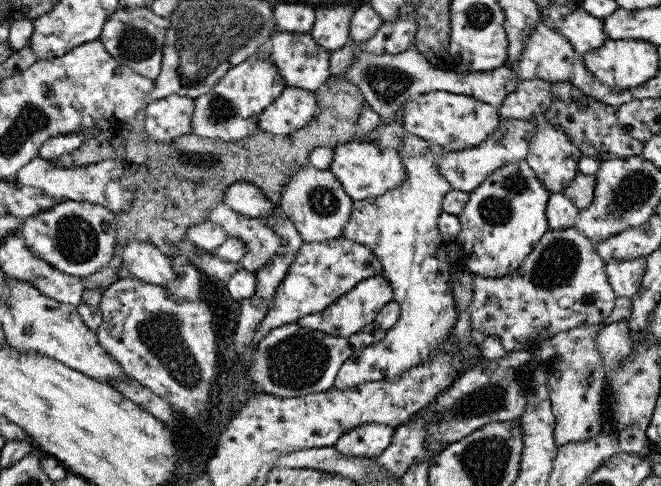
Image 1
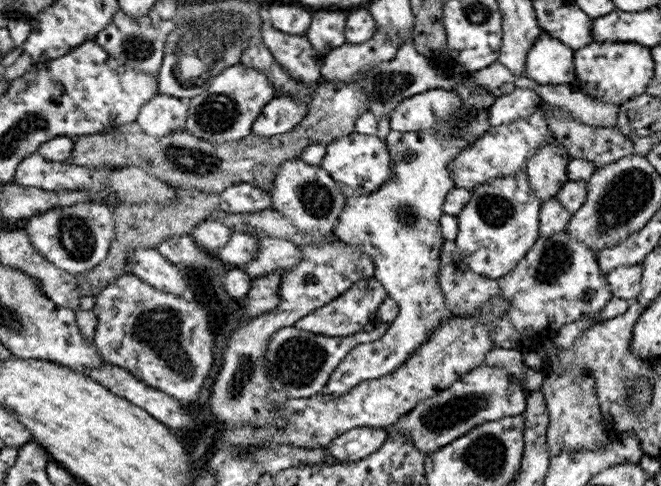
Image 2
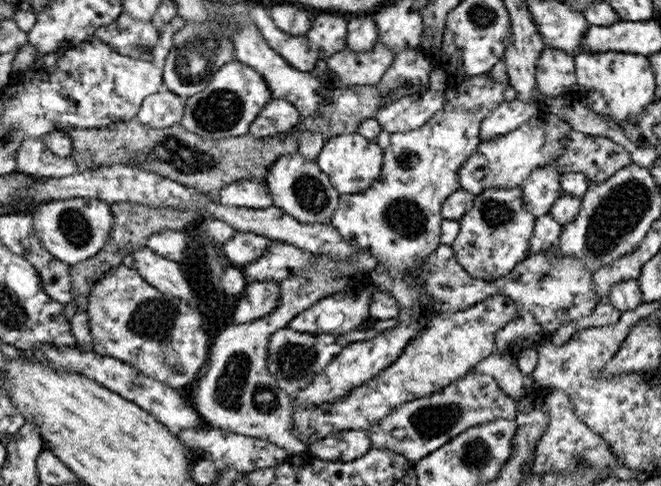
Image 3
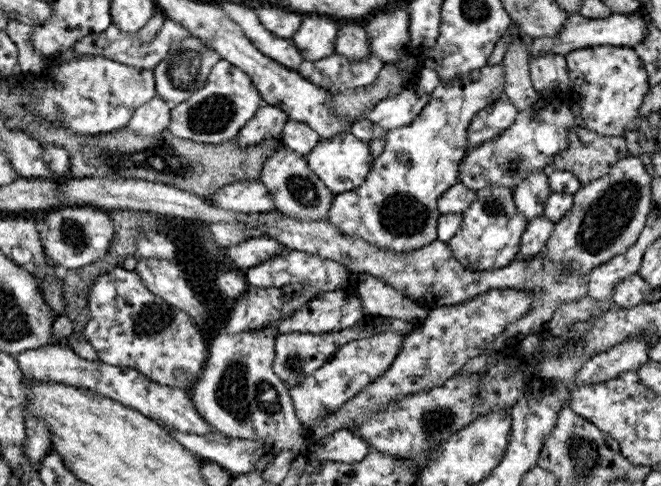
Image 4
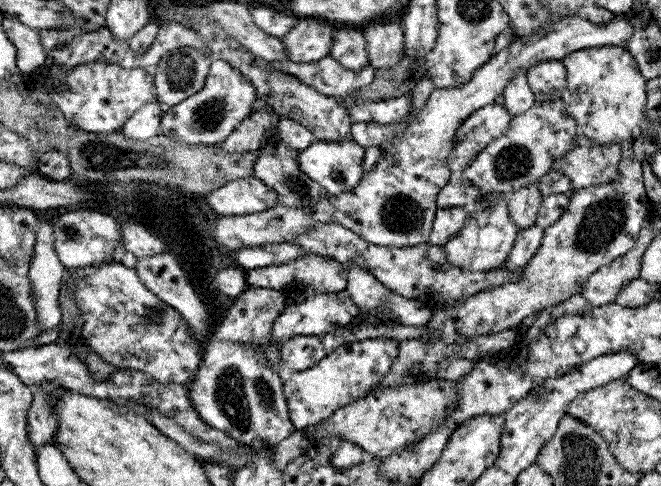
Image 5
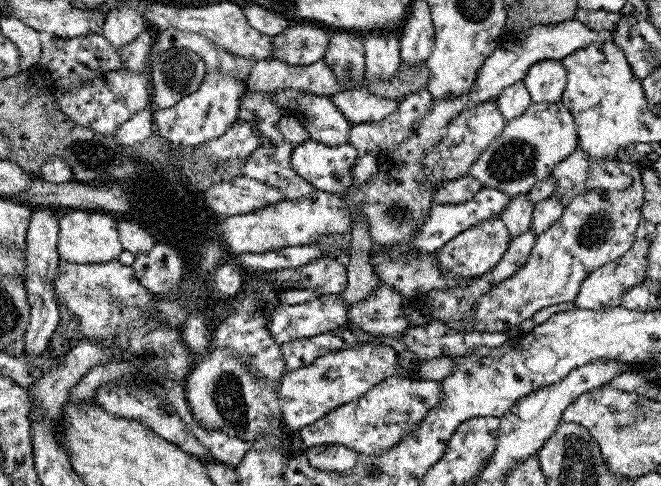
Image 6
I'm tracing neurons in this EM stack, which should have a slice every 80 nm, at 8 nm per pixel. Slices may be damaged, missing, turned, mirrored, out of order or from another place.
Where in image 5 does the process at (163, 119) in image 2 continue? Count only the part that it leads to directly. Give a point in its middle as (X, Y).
(143, 126)

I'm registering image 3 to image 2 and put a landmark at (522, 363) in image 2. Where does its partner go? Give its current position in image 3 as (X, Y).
(518, 369)

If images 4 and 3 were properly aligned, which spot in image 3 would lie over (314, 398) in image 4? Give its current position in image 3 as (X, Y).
(309, 397)

